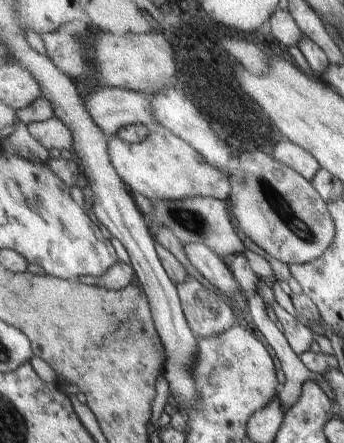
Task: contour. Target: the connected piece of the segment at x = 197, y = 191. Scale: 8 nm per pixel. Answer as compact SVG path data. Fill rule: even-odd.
M153 129L143 142L128 144L115 135L108 138L108 154L112 166L123 182L149 200L186 200L216 198L226 201L231 196L231 176L207 161L194 146L170 131Z

